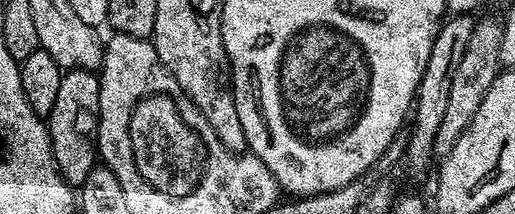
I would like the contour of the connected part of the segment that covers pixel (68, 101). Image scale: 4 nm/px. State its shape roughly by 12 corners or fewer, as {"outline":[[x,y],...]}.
{"outline":[[67,71],[46,121],[58,172],[98,165],[99,77]]}

